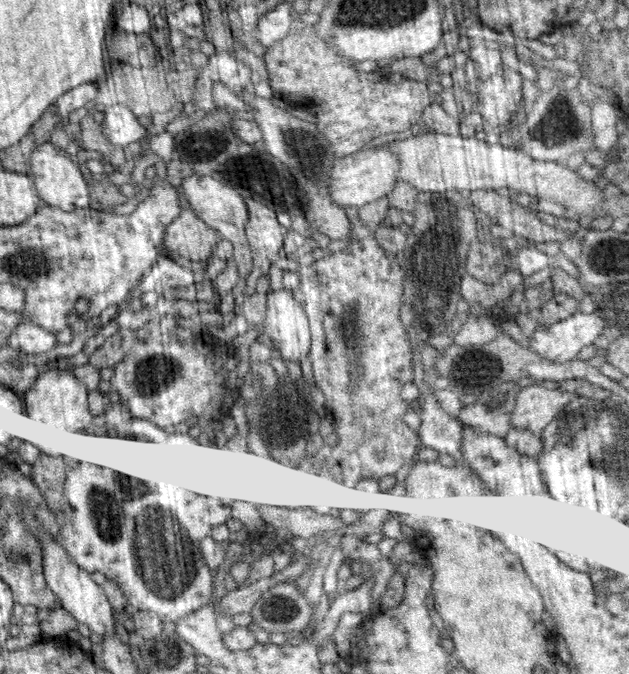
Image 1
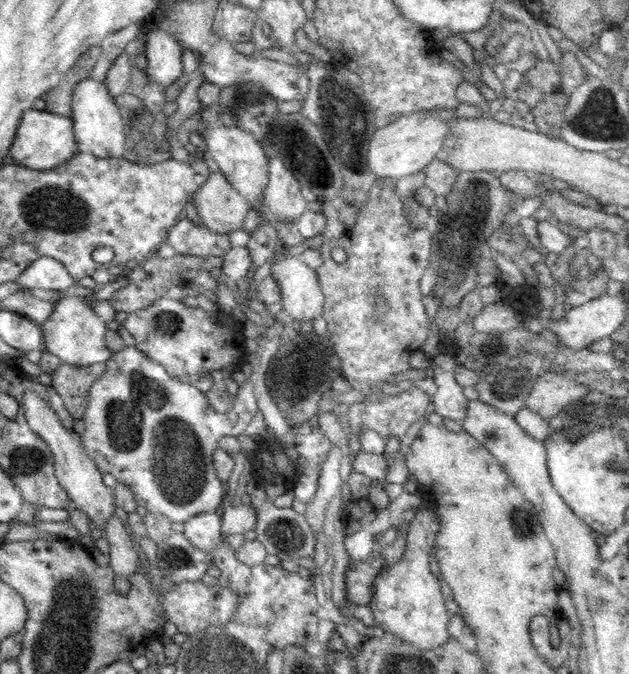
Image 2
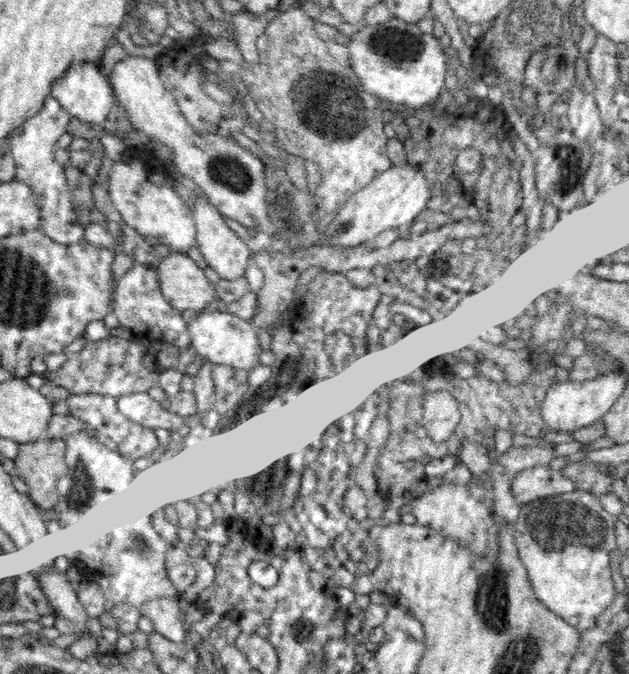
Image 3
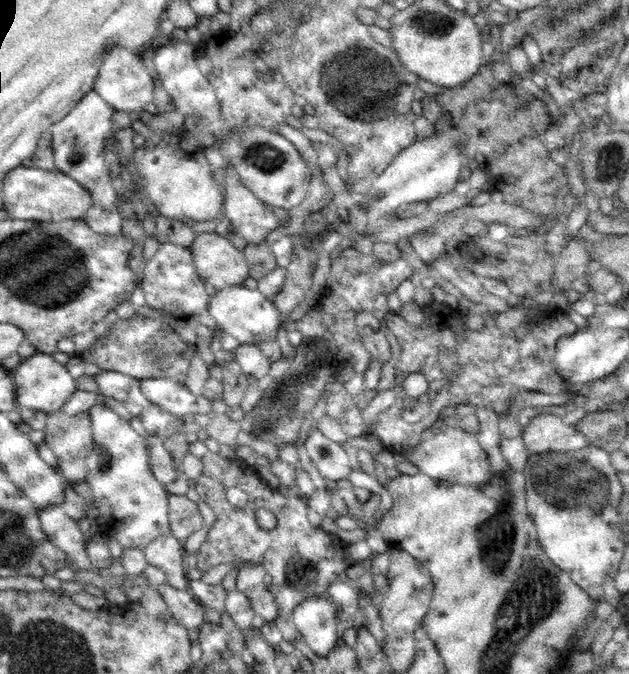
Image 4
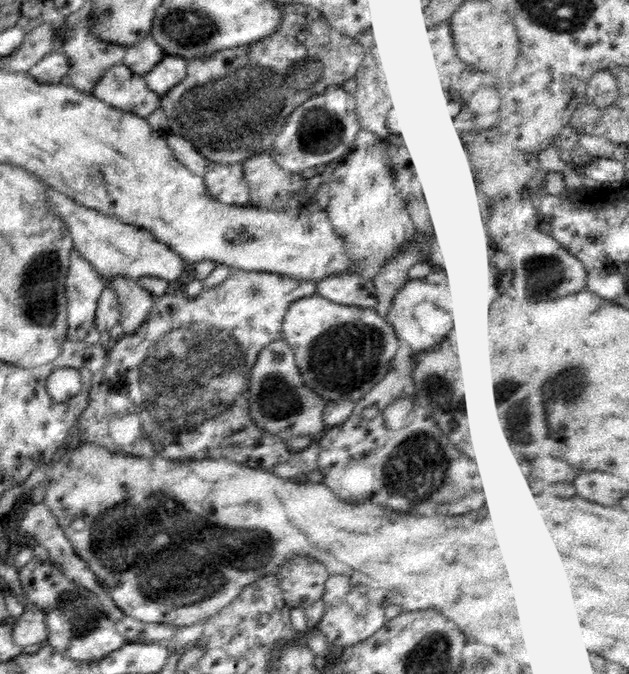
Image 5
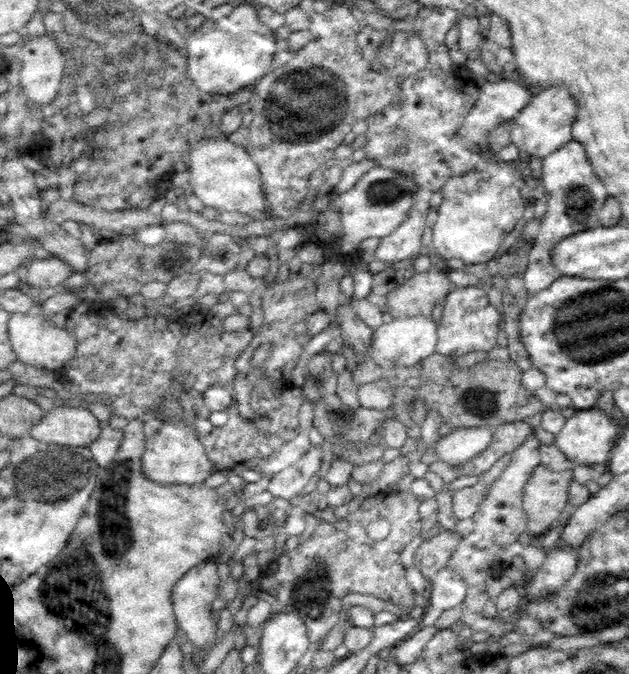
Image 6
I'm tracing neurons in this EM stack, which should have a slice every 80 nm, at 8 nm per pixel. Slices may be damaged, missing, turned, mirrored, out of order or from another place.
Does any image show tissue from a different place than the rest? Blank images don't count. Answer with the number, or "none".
5

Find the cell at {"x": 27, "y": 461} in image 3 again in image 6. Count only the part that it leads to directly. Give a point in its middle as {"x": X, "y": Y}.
{"x": 545, "y": 494}

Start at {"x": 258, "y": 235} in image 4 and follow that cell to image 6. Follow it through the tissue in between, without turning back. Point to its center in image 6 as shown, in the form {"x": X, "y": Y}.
{"x": 417, "y": 133}

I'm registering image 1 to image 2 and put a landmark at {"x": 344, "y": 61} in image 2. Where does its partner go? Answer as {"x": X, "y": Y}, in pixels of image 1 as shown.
{"x": 299, "y": 107}

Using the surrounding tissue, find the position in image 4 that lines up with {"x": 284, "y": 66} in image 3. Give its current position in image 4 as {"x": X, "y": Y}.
{"x": 318, "y": 51}

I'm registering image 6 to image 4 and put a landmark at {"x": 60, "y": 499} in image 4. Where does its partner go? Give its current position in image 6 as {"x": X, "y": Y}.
{"x": 555, "y": 554}

